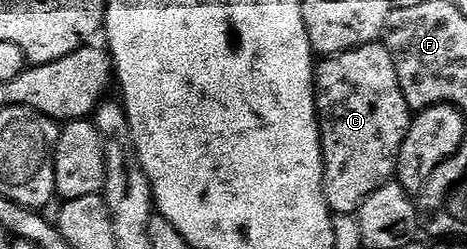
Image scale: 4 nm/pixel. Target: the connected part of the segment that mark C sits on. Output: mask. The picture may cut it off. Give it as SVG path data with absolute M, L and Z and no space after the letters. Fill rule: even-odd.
M384 41L322 57L315 66L313 95L317 101L317 124L321 127L321 156L325 159L325 199L333 214L356 214L371 192L383 188L396 175L397 157L411 121L395 60Z

